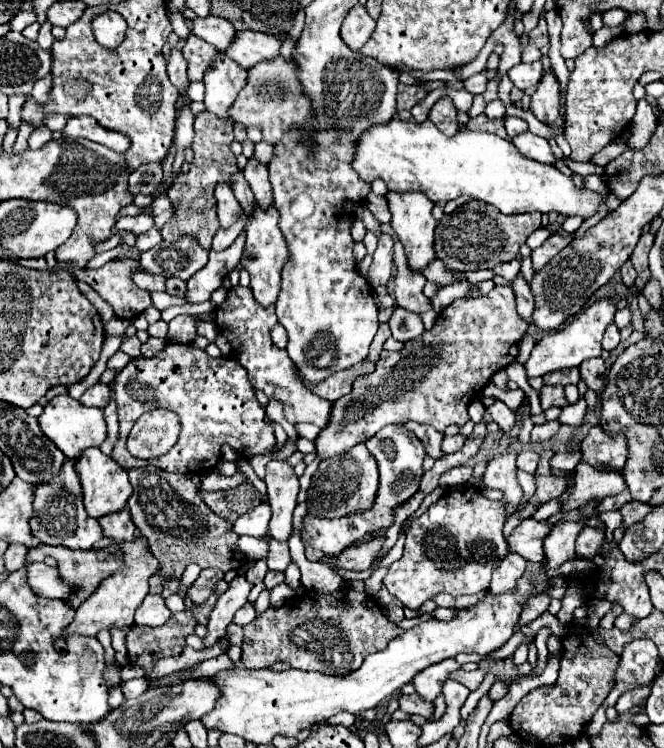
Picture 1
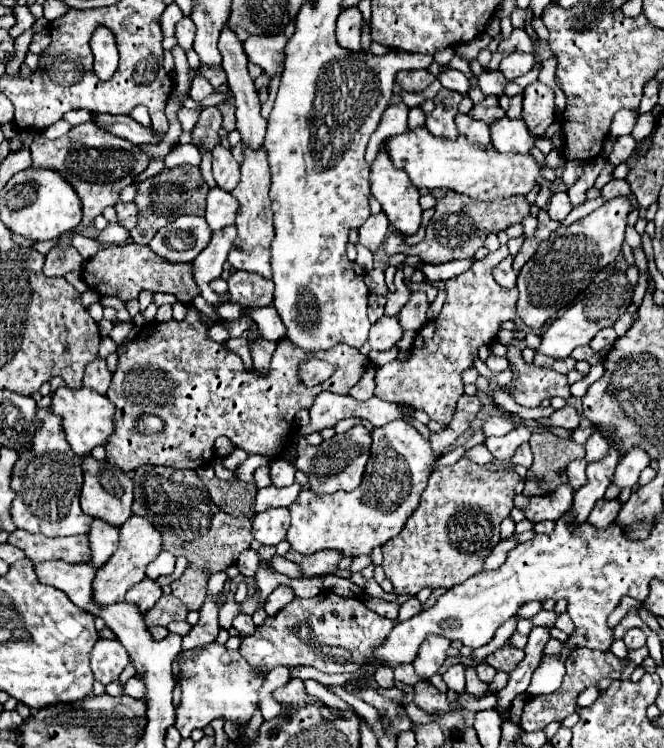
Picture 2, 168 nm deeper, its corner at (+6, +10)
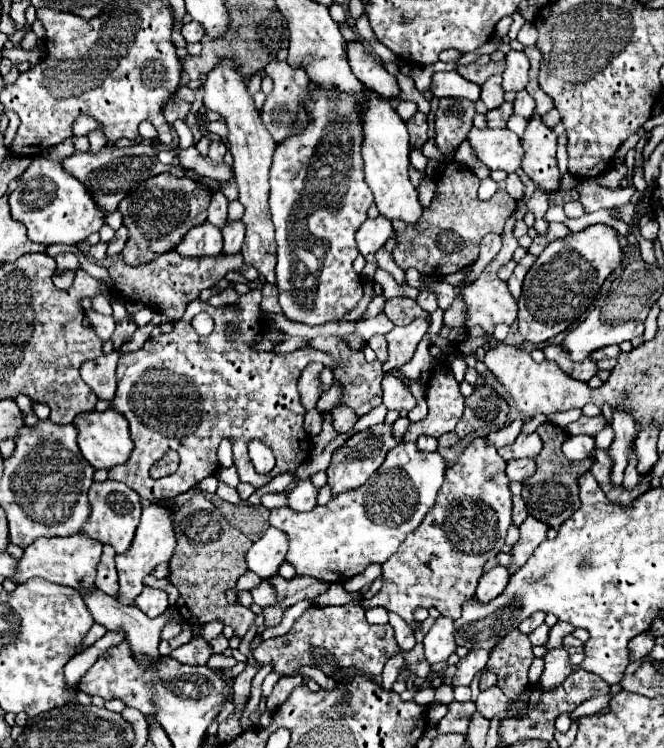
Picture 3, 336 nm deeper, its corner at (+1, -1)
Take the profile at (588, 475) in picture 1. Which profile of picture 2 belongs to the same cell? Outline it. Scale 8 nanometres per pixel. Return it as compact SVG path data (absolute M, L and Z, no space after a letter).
M561 484L547 496L515 496L515 506L525 510L525 516L533 522L541 520L559 520L571 508L573 488L571 484Z

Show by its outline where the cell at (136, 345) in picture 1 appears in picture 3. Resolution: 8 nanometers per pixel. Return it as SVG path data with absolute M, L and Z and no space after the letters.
M130 317L122 319L122 321L116 325L116 331L114 331L114 335L112 335L114 349L120 349L122 343L124 343L124 339L126 339L128 335L132 335L134 331L136 331L136 323L134 323Z

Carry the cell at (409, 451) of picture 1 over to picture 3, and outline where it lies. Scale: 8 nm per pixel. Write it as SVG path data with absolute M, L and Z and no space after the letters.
M402 441L394 447L378 471L358 489L338 493L326 505L298 513L290 507L270 511L270 525L288 535L286 561L298 575L326 583L344 583L362 573L370 563L384 563L424 519L444 483L446 463L438 451L426 453L416 443Z

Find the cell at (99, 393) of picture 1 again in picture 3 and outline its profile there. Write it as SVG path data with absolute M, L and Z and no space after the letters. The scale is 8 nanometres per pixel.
M112 351L110 355L100 355L98 359L84 361L80 367L80 375L86 385L98 395L98 399L112 401L116 393L116 365L120 359L120 351Z

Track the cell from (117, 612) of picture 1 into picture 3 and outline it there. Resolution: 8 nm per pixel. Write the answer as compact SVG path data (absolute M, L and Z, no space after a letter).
M160 499L160 501L144 505L142 519L140 519L140 525L136 529L136 537L134 537L134 543L132 543L130 551L126 551L122 555L116 555L116 569L118 569L118 577L120 577L118 603L130 605L144 589L142 579L146 575L150 575L152 569L158 563L168 561L174 555L174 547L176 547L174 515L176 515L176 511L174 511L174 505L170 503L170 499Z

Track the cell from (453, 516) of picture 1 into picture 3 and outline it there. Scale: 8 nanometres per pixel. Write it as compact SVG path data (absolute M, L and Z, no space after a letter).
M486 435L476 437L464 453L458 457L458 461L446 469L446 479L438 491L434 507L426 513L426 519L422 525L410 533L398 547L394 555L382 565L382 587L380 591L362 603L364 609L370 607L384 607L388 611L398 613L410 627L416 631L416 619L414 619L414 609L418 607L434 607L442 615L450 615L454 619L460 617L462 605L474 597L478 579L482 577L484 563L488 559L494 559L506 539L506 531L512 523L512 493L508 489L508 477L504 473L506 461L498 455L496 447L488 445Z

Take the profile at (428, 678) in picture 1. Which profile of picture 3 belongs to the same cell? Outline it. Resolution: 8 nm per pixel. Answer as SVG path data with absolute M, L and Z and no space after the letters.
M438 617L424 637L424 651L428 663L446 661L456 651L454 641L454 619L452 617Z

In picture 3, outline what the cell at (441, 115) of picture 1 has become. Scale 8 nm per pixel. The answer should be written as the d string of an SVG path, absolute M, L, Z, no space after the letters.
M440 99L436 111L436 145L444 155L448 155L450 149L458 147L466 139L468 131L472 129L474 115L474 103L468 99Z

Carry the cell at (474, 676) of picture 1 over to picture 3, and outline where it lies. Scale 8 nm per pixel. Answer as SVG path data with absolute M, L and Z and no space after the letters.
M490 687L486 691L482 691L476 699L476 709L486 717L486 719L494 719L500 713L506 711L506 703L510 703L506 699L506 695L502 695L502 691L498 691L498 687Z

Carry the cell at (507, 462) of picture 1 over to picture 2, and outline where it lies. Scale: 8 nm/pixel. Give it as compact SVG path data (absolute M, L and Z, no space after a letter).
M517 426L515 430L511 430L509 434L501 436L501 438L487 438L485 440L485 446L489 448L489 452L493 454L493 460L497 462L509 462L515 454L515 450L527 442L531 438L531 432L525 428L525 426Z

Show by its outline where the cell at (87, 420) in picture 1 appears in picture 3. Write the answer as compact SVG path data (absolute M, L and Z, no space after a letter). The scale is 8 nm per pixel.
M108 409L104 413L92 411L90 415L78 415L78 419L74 419L74 425L80 431L78 433L80 451L82 451L84 459L94 469L112 469L114 465L120 465L120 463L128 461L128 457L134 449L134 441L130 439L128 423L126 423L126 417L122 413L118 413L116 409Z

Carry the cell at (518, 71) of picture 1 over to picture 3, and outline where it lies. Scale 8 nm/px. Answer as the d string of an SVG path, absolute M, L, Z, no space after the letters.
M510 51L506 55L506 69L502 73L504 91L522 91L528 83L528 69L530 69L528 57L524 53Z

